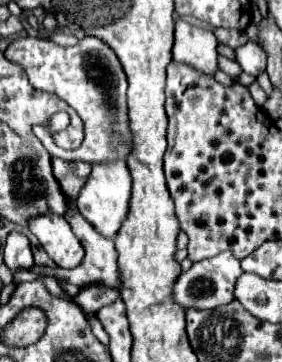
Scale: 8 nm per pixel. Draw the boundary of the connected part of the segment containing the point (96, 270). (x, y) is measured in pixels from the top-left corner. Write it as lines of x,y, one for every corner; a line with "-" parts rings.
72,212
68,214
68,222
74,230
74,234
82,240
82,246
86,250
86,256
84,256
84,262
80,264
80,268
74,268
74,270
62,269
60,267
50,268
47,266
33,265
28,270
31,270
38,274
47,276
56,276
58,278
66,278
70,284
76,284
78,288
84,288
88,284
102,284
106,288
114,288
120,292
122,288
122,280
120,280
120,270
118,270
118,264
116,264
116,250
114,250
114,242
110,238
104,238
100,236
82,216
80,212

